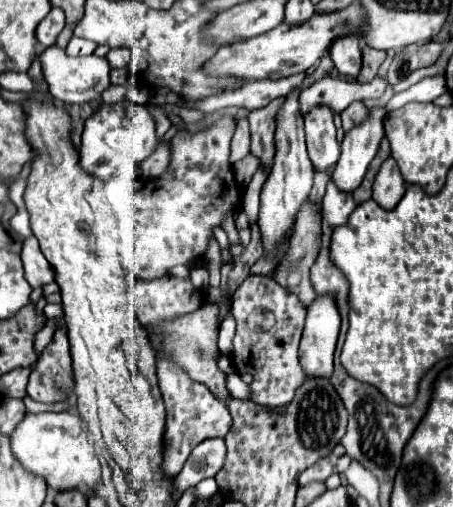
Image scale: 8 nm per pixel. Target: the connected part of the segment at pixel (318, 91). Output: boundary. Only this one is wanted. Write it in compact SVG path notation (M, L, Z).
M323 77L311 87L301 91L301 115L311 111L309 107L327 105L333 113L341 113L353 101L369 101L383 95L387 87L385 79L373 79L371 83L343 81L339 77Z

